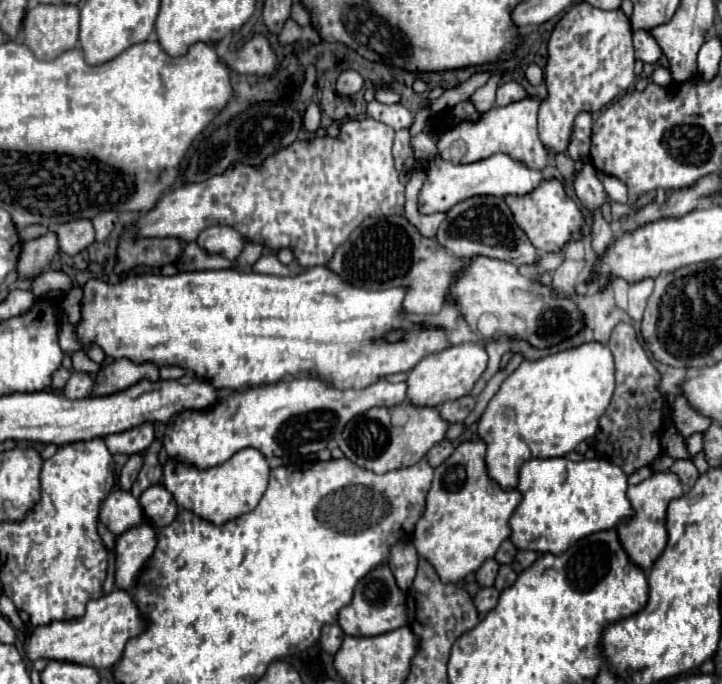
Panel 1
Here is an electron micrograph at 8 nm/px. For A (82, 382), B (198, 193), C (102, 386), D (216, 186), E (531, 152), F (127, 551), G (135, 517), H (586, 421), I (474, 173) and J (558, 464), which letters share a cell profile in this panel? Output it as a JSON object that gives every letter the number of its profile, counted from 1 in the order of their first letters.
{"A":1,"B":2,"C":3,"D":2,"E":4,"F":5,"G":6,"H":7,"I":8,"J":9}

